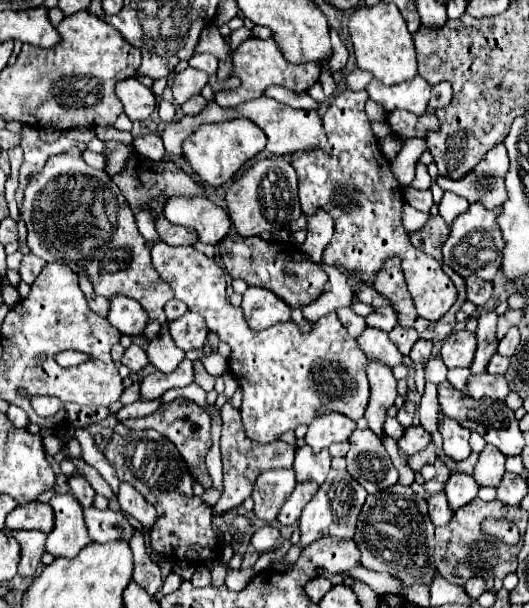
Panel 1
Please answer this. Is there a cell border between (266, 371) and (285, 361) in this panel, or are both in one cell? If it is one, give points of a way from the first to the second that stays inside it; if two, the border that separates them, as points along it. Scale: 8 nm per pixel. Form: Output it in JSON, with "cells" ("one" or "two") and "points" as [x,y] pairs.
{"cells":"one","points":[[268,354]]}

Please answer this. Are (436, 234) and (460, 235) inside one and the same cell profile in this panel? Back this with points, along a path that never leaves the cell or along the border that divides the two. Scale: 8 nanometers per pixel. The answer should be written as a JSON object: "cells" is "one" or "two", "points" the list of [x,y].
{"cells":"two","points":[[444,263],[442,257],[442,247],[445,243],[445,240],[447,240],[447,238],[449,237],[450,225]]}

